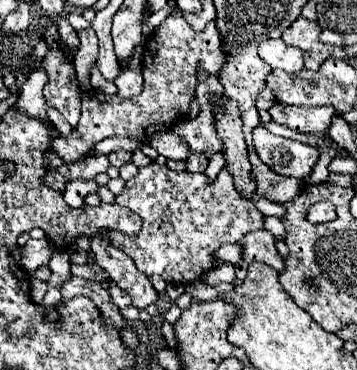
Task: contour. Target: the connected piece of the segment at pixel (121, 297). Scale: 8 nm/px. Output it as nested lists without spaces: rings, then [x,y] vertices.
[[[111,281],[107,287],[109,287],[111,301],[113,301],[117,307],[127,307],[127,305],[131,305],[131,297],[129,297],[125,291],[121,291],[113,281]]]

